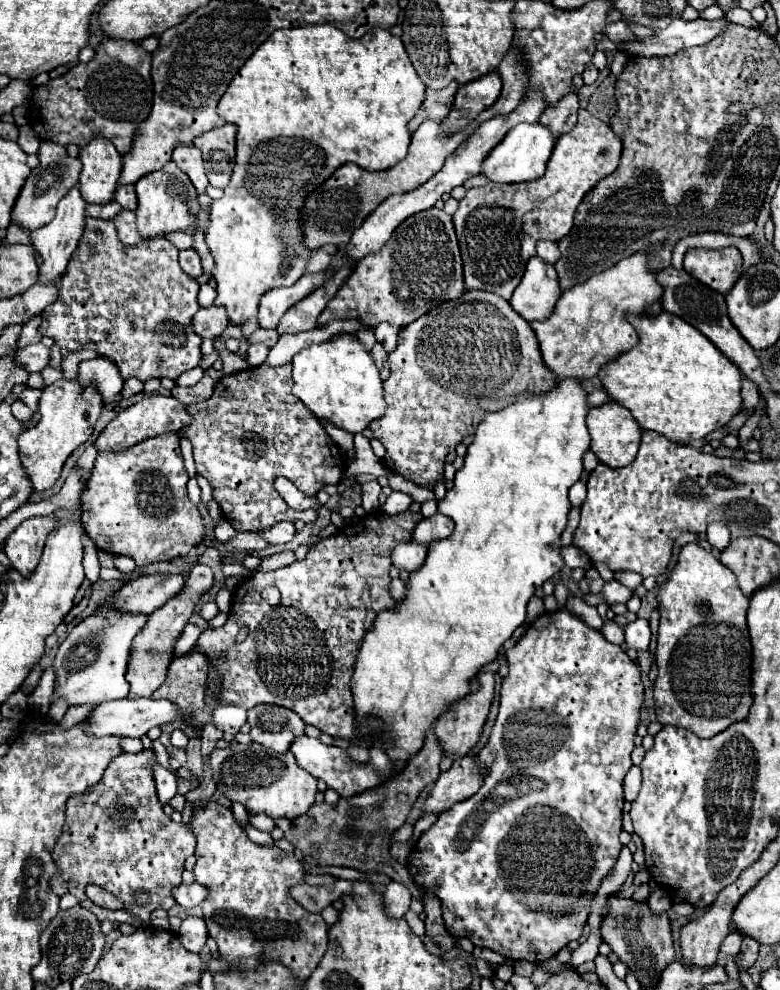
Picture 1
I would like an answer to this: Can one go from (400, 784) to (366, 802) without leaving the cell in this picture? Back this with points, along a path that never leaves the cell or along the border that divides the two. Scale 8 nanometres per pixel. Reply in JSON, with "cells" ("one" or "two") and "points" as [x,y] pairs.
{"cells":"one","points":[[384,792]]}

